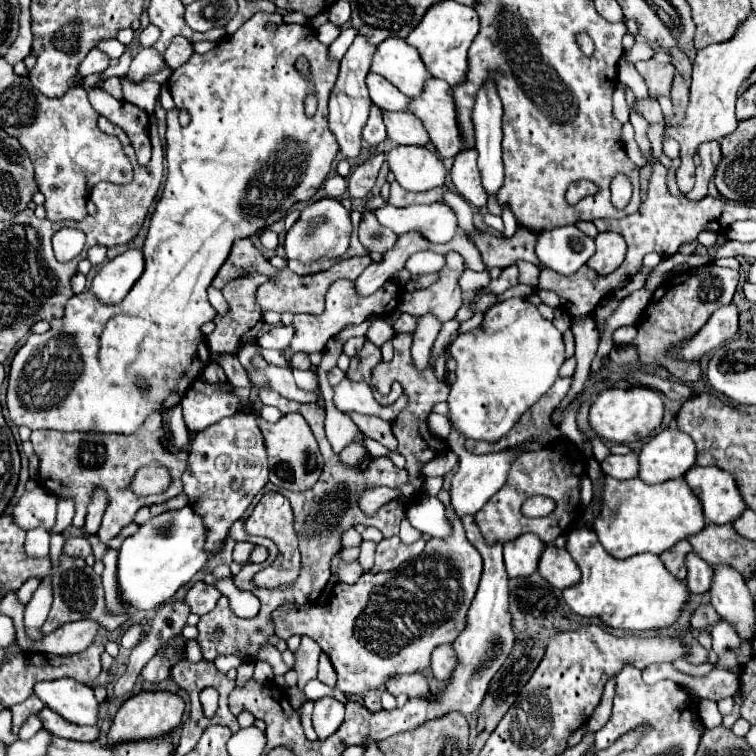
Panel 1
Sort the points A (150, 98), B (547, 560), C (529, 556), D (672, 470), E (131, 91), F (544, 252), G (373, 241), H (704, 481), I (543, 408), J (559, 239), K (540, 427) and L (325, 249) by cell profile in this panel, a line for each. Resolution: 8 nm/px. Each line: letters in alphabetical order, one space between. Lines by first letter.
A E
B
C
D
F J
G
H
I K
L

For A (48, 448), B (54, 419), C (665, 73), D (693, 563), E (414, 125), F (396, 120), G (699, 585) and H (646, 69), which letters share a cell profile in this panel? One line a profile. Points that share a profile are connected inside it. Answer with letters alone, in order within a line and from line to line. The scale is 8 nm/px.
A
B
C H
D G
E F

